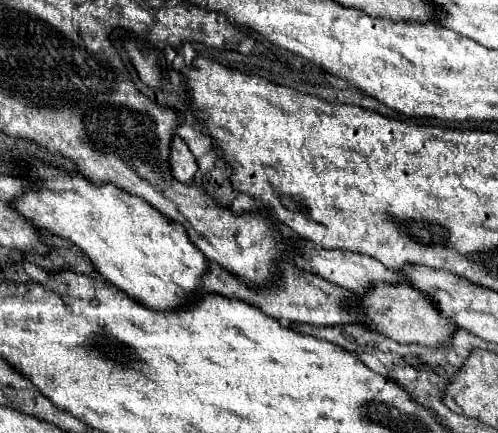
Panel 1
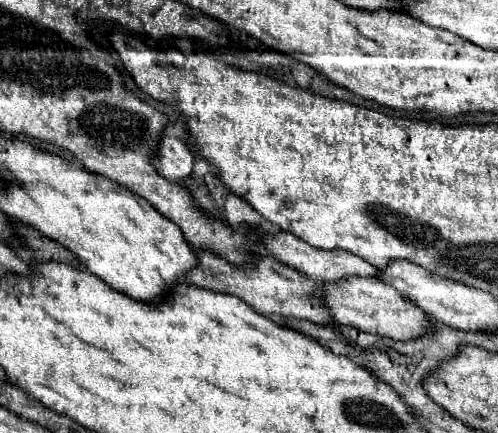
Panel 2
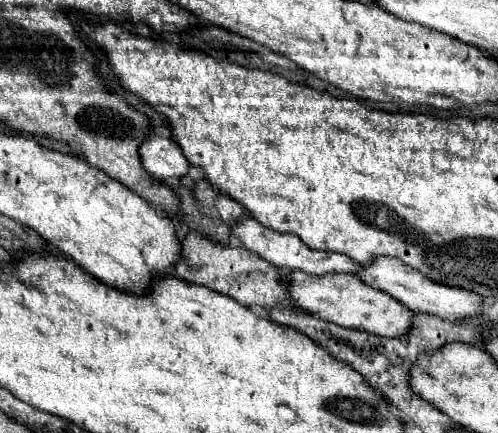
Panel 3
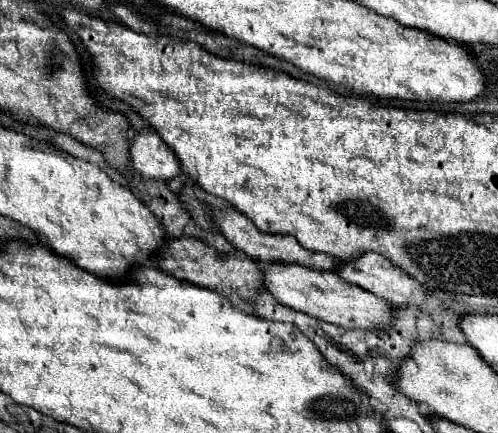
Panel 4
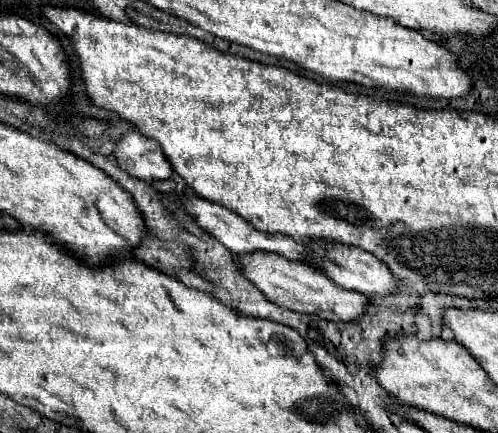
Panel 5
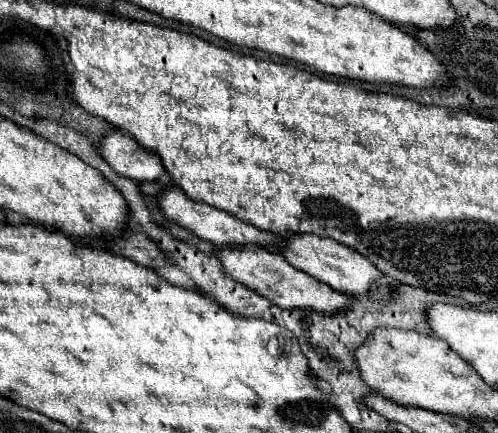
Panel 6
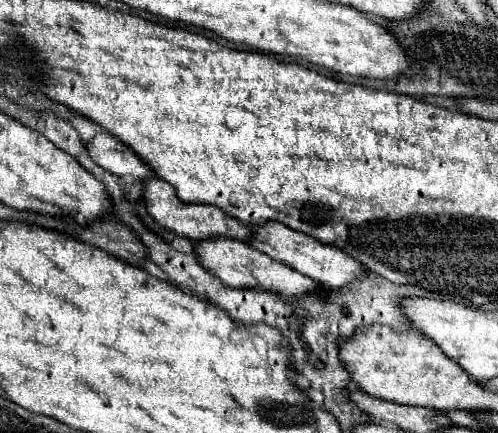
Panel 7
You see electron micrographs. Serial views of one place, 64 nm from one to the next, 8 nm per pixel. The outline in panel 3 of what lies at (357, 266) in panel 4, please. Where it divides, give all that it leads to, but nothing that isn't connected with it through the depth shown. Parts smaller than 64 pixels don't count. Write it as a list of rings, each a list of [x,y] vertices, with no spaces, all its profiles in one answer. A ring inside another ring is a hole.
[[[376,256],[376,260],[372,260],[372,264],[360,264],[360,272],[356,272],[356,276],[360,280],[364,280],[364,284],[368,284],[370,288],[376,288],[378,292],[390,294],[392,298],[396,298],[400,304],[404,304],[410,310],[430,312],[430,314],[436,314],[436,316],[446,318],[446,320],[470,318],[470,316],[480,314],[478,306],[480,306],[482,298],[478,294],[462,290],[462,288],[448,288],[448,286],[436,284],[436,282],[424,278],[420,272],[408,268],[406,264],[402,264],[396,258]]]

